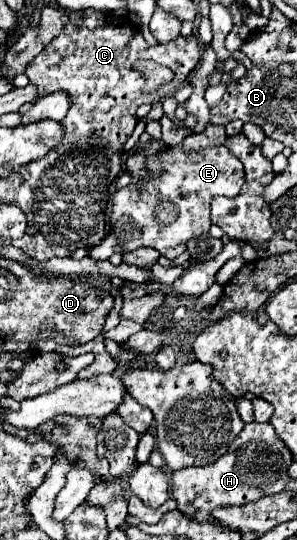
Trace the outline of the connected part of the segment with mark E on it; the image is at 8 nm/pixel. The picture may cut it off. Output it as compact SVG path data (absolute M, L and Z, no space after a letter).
M183 144L163 150L163 174L147 182L133 182L113 194L110 214L111 230L103 242L89 250L93 260L107 260L111 254L137 250L141 246L155 248L161 256L173 260L183 254L187 240L209 230L209 202L213 196L239 194L245 174L241 162L225 146L209 146L203 150L185 150Z

